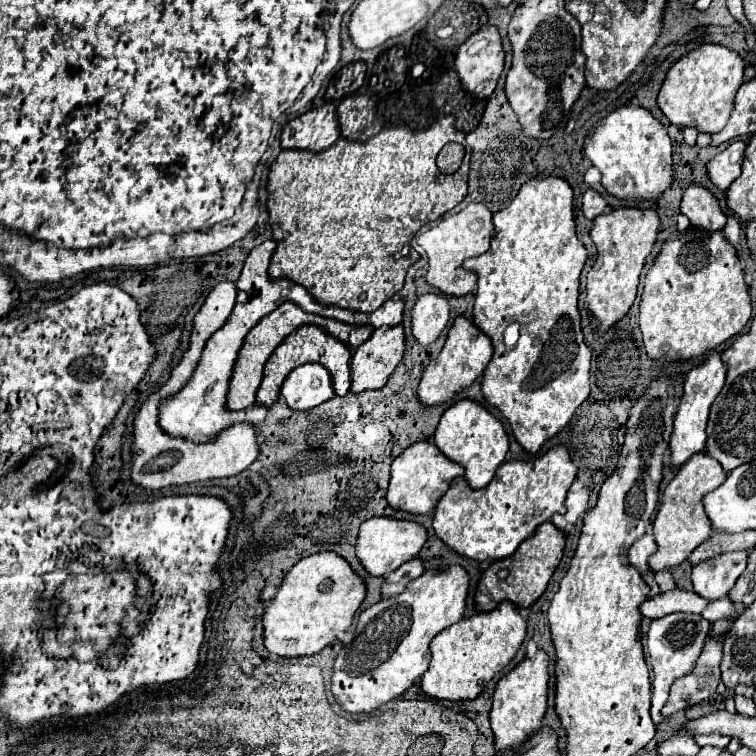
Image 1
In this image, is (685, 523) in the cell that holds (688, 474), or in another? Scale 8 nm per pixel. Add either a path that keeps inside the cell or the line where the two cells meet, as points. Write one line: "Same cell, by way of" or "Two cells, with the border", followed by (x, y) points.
Same cell, by way of (679, 504)

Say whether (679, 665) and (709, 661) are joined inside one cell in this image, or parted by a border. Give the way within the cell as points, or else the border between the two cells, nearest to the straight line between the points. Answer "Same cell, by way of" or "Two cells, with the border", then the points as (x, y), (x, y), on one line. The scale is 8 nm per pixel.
Two cells, with the border (666, 703), (673, 683), (693, 672), (697, 659), (699, 659), (703, 652), (705, 643), (711, 637)

